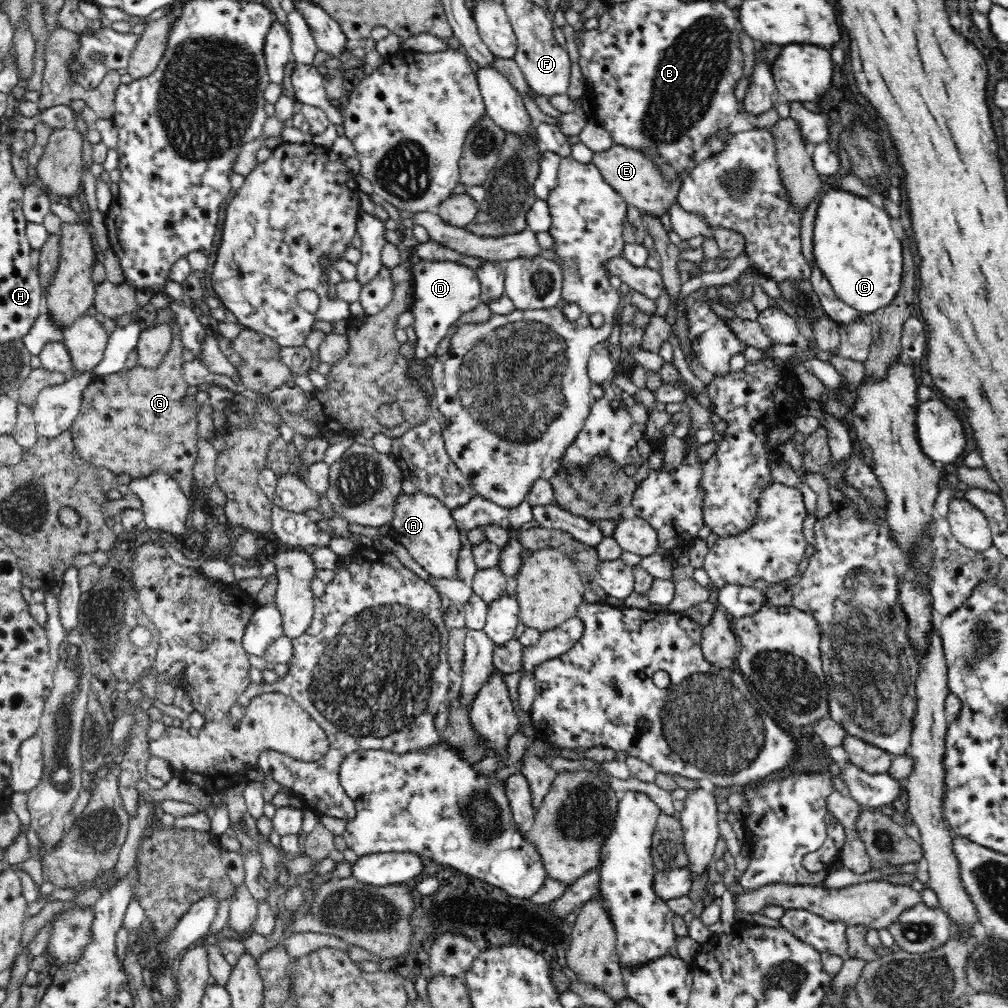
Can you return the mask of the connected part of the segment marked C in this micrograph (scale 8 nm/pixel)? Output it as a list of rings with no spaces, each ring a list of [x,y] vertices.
[[[838,188],[822,191],[814,220],[813,252],[816,265],[829,281],[837,298],[864,315],[888,307],[900,291],[903,272],[902,240],[894,236],[890,215],[884,206],[874,205],[868,198]]]

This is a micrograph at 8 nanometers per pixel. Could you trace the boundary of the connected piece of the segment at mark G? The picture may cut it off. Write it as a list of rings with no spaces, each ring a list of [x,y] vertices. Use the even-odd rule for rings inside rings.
[[[171,316],[168,322],[170,329],[172,330],[172,346],[170,350],[163,356],[161,360],[160,366],[157,366],[155,369],[144,368],[140,365],[136,365],[136,367],[131,370],[123,369],[120,372],[116,372],[114,374],[106,374],[104,376],[99,376],[98,380],[94,383],[90,384],[86,390],[84,390],[83,396],[83,404],[81,406],[80,414],[74,424],[69,428],[70,435],[72,435],[72,440],[74,443],[74,448],[76,449],[76,453],[80,455],[80,458],[87,463],[96,465],[99,468],[108,469],[111,473],[117,474],[129,474],[131,478],[144,478],[154,473],[164,473],[168,475],[168,477],[172,477],[172,479],[178,482],[182,492],[190,498],[193,494],[193,472],[192,468],[194,466],[195,453],[198,450],[198,438],[197,438],[197,415],[186,406],[186,404],[182,404],[182,399],[186,396],[186,390],[188,390],[189,384],[184,381],[184,377],[182,377],[182,364],[184,364],[184,357],[182,357],[182,351],[185,349],[184,344],[182,343],[182,337],[180,334],[180,327],[176,320]]]

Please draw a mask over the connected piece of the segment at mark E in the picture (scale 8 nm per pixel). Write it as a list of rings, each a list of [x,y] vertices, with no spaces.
[[[612,144],[606,150],[593,152],[590,163],[598,168],[606,183],[610,185],[627,204],[632,204],[639,208],[641,212],[647,212],[654,216],[661,216],[670,208],[672,202],[676,202],[678,188],[681,181],[675,183],[666,183],[652,163],[652,159],[642,156],[642,153],[634,148],[628,148],[621,144]]]

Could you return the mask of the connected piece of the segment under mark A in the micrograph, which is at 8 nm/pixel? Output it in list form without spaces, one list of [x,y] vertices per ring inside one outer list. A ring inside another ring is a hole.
[[[416,490],[414,494],[402,492],[394,500],[391,528],[392,540],[408,549],[412,558],[431,576],[456,579],[456,564],[460,553],[460,531],[454,527],[454,519],[448,508],[436,497]]]

